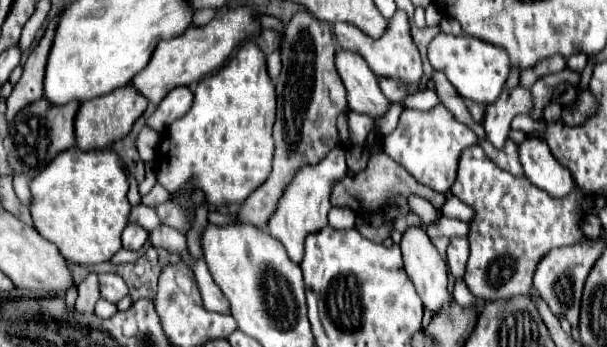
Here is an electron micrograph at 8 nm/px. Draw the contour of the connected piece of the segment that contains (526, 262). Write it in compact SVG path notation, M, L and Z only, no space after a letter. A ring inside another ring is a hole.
M471 146L463 152L451 194L477 212L469 224L471 256L465 282L471 294L483 302L529 294L537 262L551 248L571 246L585 238L577 226L583 198L577 186L569 196L555 200L547 192L537 190L527 178L513 178L509 172L497 168L481 146Z

